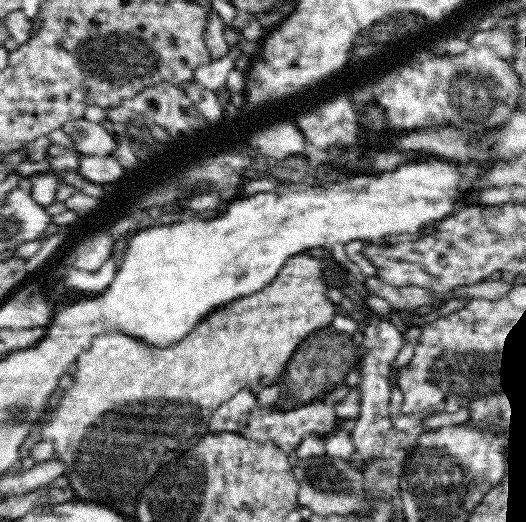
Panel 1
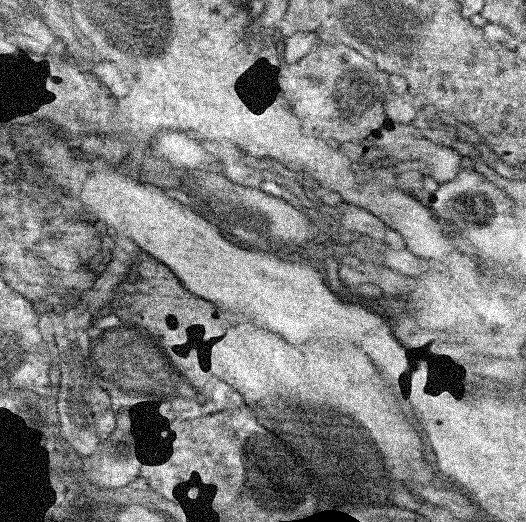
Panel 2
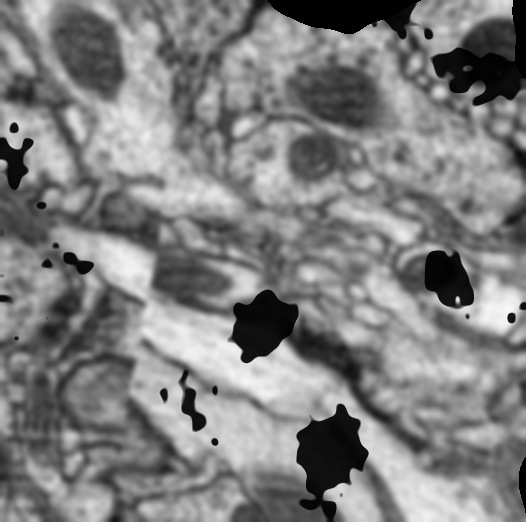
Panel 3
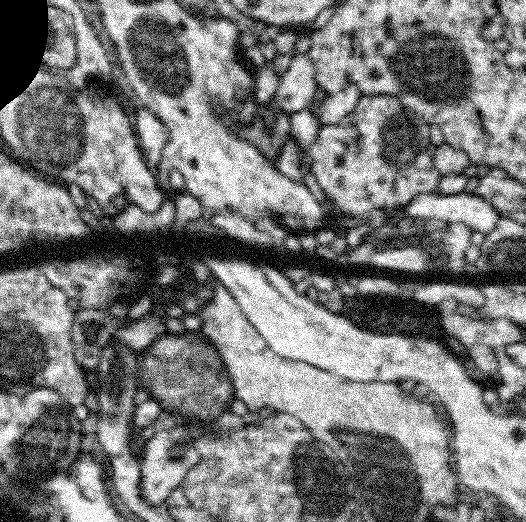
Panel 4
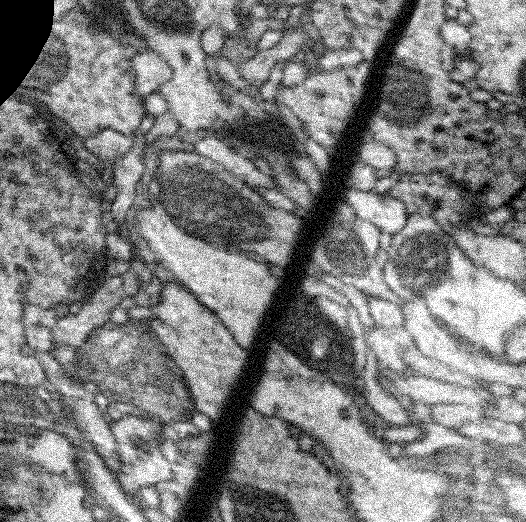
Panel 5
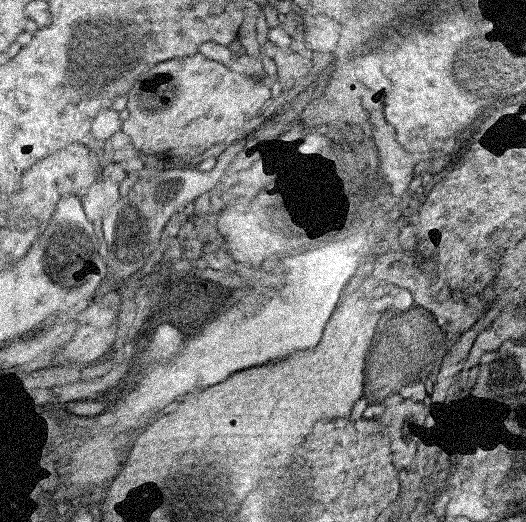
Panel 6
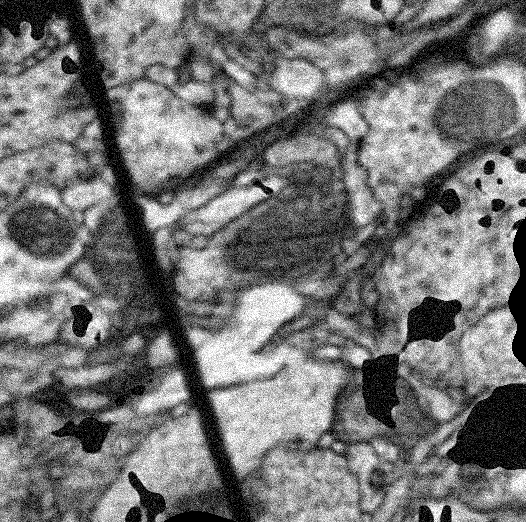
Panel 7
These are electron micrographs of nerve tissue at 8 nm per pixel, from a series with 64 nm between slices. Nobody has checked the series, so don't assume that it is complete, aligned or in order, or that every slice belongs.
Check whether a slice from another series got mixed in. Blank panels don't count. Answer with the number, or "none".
none

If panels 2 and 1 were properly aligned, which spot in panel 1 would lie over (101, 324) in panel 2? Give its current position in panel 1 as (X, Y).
(348, 327)

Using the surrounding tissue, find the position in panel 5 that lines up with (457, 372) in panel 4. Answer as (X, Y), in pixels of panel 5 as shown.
(362, 422)

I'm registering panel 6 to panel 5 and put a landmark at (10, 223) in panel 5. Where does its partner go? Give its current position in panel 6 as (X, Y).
(516, 209)

